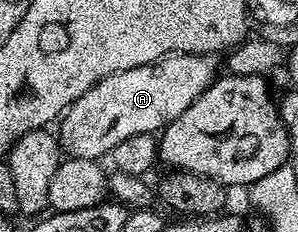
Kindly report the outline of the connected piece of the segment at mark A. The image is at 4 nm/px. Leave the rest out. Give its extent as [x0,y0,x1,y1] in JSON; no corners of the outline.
[56,53,216,161]

